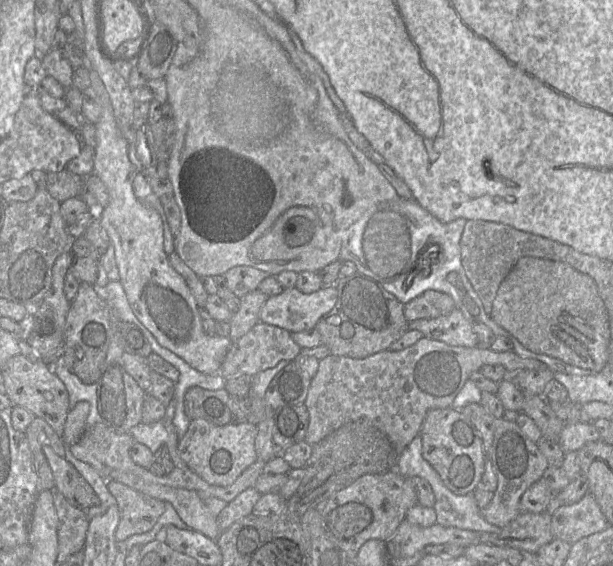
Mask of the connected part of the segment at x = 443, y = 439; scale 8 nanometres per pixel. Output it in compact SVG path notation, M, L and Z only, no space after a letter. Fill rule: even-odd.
M449 407L429 410L420 436L422 456L437 471L445 486L457 495L473 493L484 474L486 456L478 430L461 409Z

